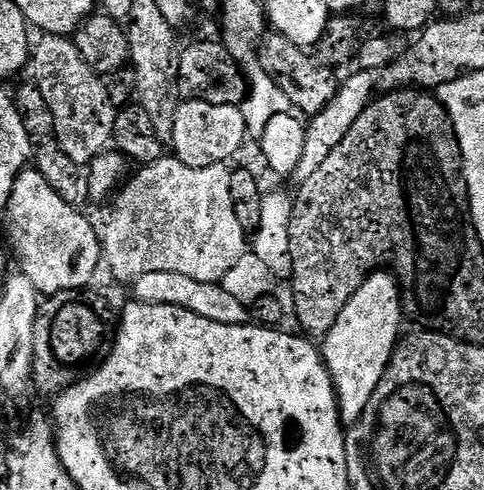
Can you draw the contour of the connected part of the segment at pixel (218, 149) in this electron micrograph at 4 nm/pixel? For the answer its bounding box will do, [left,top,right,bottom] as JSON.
[173,101,248,171]

